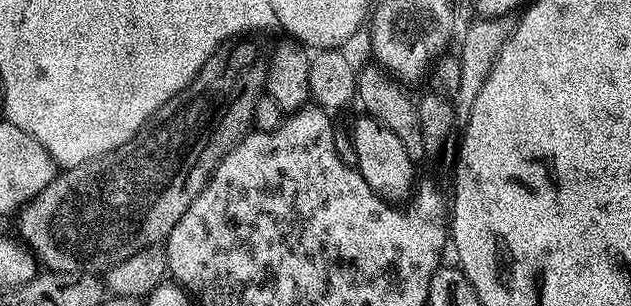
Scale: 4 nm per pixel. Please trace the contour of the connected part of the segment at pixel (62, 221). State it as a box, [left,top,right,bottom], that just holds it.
[20,42,266,274]

